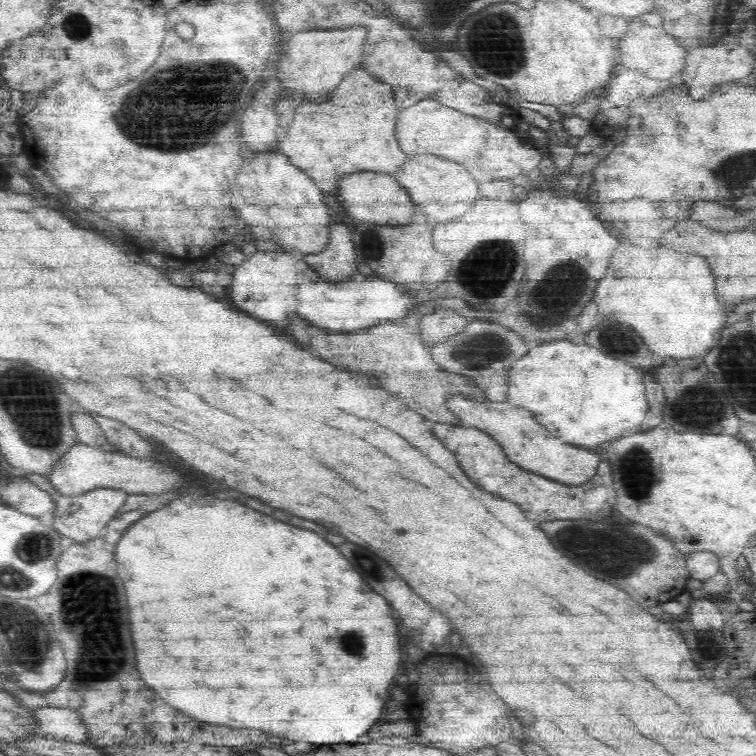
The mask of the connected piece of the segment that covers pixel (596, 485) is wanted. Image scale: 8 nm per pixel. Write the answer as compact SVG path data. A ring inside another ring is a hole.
M436 424L434 432L460 460L460 466L464 472L468 472L470 480L474 480L480 488L486 492L494 492L496 496L504 496L524 508L524 512L530 512L536 522L556 519L576 519L604 518L610 514L612 506L615 506L615 492L613 470L610 457L600 448L598 450L599 458L596 464L596 472L588 478L581 481L580 484L568 484L564 480L554 480L548 476L540 476L540 473L534 474L530 470L522 470L516 463L510 462L500 444L492 440L486 432L478 428L464 428L464 426L452 426L452 424ZM514 464L514 466L512 466ZM480 472L480 474L478 474Z

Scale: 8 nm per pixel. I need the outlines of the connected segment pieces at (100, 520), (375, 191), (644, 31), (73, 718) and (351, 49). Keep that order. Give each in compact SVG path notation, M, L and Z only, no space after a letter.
M54 486L48 490L48 494L52 496L54 500L54 510L51 516L54 516L54 520L48 520L51 526L58 528L60 535L65 535L72 539L72 541L86 540L88 536L102 536L98 534L98 530L103 530L104 526L114 518L116 510L124 504L126 500L127 492L120 490L120 488L110 488L109 486L98 486L98 488L92 488L92 490L86 490L86 492L80 492L80 494L74 494L74 496L64 496L59 490L56 490Z
M348 172L338 180L338 200L348 212L345 216L356 218L360 222L376 222L378 224L406 224L408 216L414 212L414 204L410 202L404 188L384 172Z
M632 20L630 30L626 36L620 38L620 58L626 69L638 70L642 74L654 80L668 81L680 74L686 66L686 48L678 44L678 40L670 34L666 34L664 28L654 28L646 24L644 20Z
M40 707L32 711L38 731L53 738L68 739L80 743L87 740L84 723L76 711L62 707Z
M350 26L350 28L336 28L336 30L298 30L292 32L282 46L282 56L280 56L280 70L282 74L278 76L282 80L287 92L298 92L302 88L312 100L320 100L324 92L332 92L336 84L344 78L348 70L352 70L360 60L364 52L364 42L368 36L366 26Z

